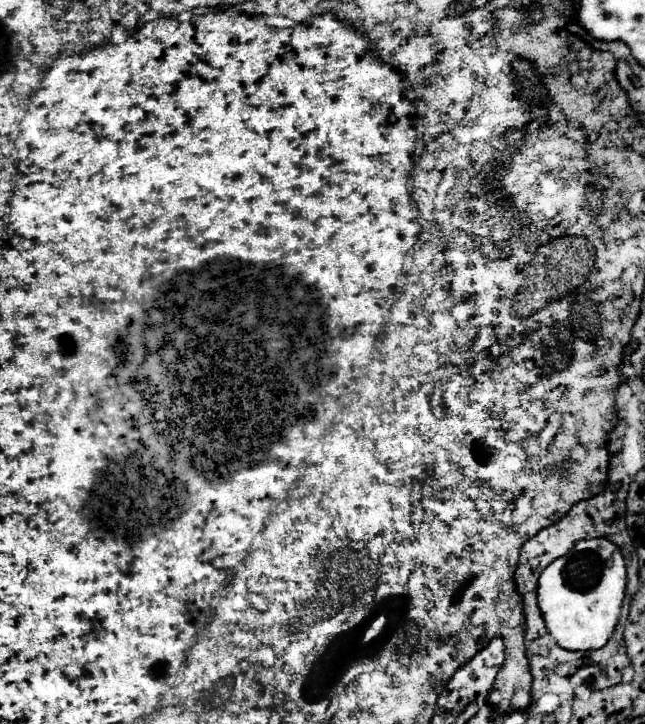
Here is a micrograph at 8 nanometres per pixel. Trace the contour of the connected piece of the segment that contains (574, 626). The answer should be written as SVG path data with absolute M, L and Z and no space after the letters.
M606 537L582 539L568 557L552 561L538 579L538 607L550 635L570 651L600 649L610 639L626 589L626 563L620 549Z

